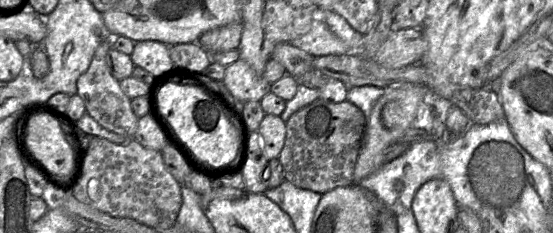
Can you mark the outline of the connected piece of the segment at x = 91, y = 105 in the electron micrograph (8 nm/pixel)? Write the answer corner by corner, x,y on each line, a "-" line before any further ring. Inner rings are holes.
112,35
105,38
97,47
89,68
77,80
77,95
83,100
86,113
105,129
133,138
137,129
138,117
131,108
131,99
121,90
109,71
106,55
112,48

